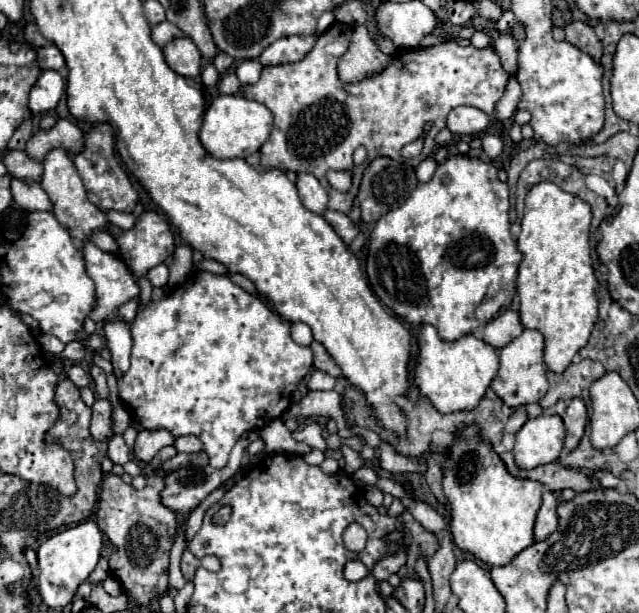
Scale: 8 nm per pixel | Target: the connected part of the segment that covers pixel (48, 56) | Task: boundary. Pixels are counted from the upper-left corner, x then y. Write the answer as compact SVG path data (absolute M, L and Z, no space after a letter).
M55 45L41 47L37 51L37 61L39 61L41 69L55 69L55 71L59 71L65 65L65 59L63 59L61 51Z

